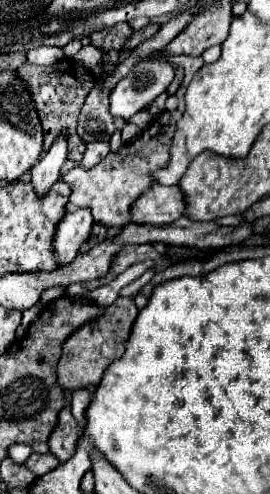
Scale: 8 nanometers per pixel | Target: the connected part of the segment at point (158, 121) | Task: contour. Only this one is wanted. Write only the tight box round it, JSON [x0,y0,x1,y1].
[61,111,181,227]

